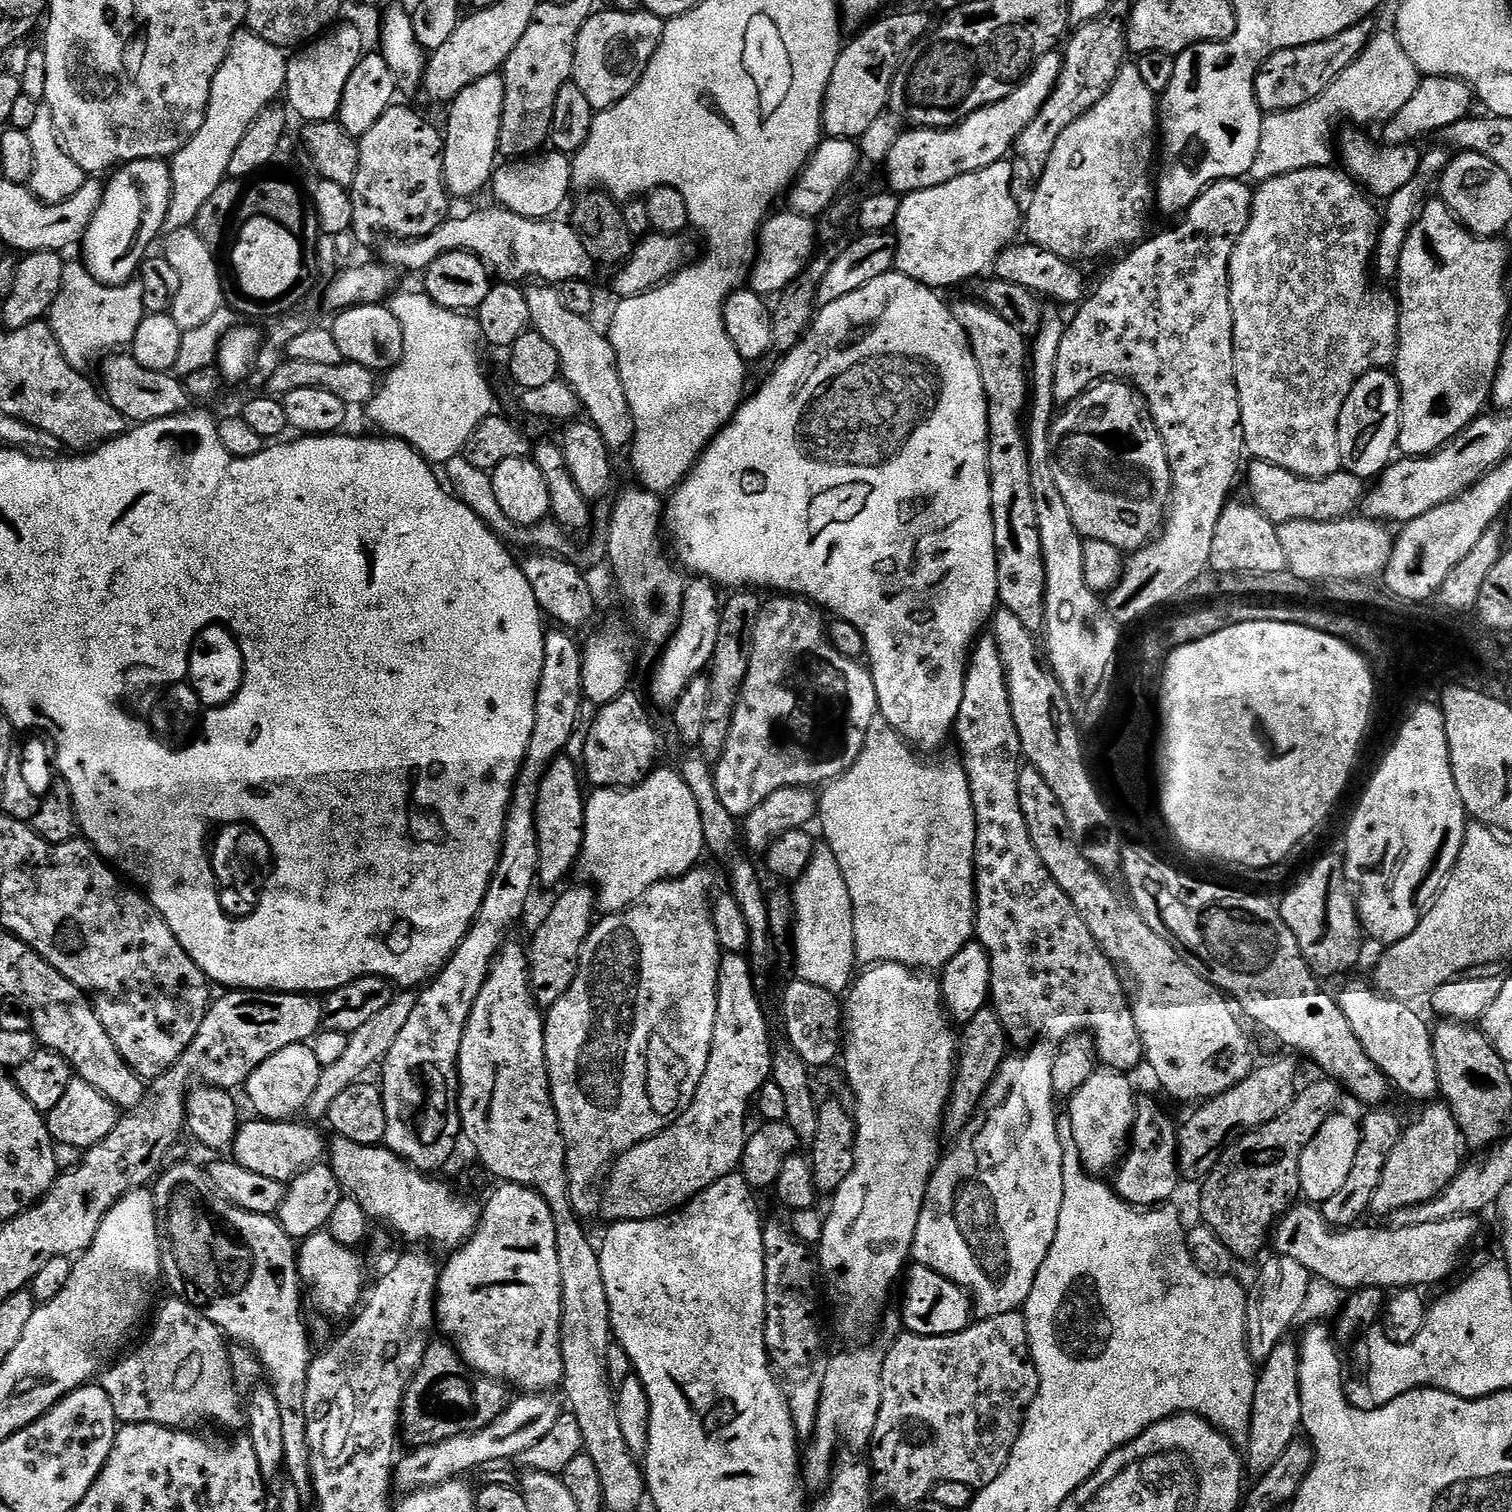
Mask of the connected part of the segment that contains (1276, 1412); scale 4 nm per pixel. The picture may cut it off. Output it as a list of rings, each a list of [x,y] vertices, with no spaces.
[[[1282,1342],[1274,1346],[1274,1354],[1262,1361],[1256,1378],[1254,1406],[1246,1437],[1246,1472],[1247,1475],[1249,1472],[1252,1478],[1265,1476],[1270,1466],[1274,1466],[1278,1458],[1282,1458],[1282,1450],[1286,1450],[1286,1446],[1290,1446],[1297,1439],[1296,1431],[1299,1433],[1302,1428],[1302,1408],[1298,1390],[1298,1348],[1295,1343],[1288,1343]]]

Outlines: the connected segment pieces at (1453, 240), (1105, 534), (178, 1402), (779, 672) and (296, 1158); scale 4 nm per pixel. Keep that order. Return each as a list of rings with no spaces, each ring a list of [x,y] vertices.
[[[1442,199],[1431,200],[1419,209],[1402,246],[1398,273],[1400,331],[1396,341],[1394,375],[1400,387],[1398,448],[1408,458],[1431,456],[1459,436],[1461,430],[1469,428],[1472,421],[1485,411],[1500,365],[1506,339],[1504,323],[1508,320],[1508,292],[1504,289],[1507,250],[1499,244],[1499,239],[1472,235]]]
[[[1105,378],[1093,383],[1092,387],[1087,388],[1077,400],[1072,400],[1069,404],[1063,405],[1062,411],[1053,420],[1051,425],[1051,448],[1050,484],[1058,486],[1060,499],[1066,502],[1066,507],[1070,510],[1070,518],[1074,518],[1074,526],[1080,531],[1085,540],[1108,542],[1111,546],[1131,554],[1137,548],[1144,547],[1159,533],[1172,499],[1172,471],[1166,454],[1166,446],[1158,434],[1158,426],[1153,422],[1148,404],[1144,401],[1143,394],[1137,388],[1119,378]]]
[[[179,1298],[171,1299],[161,1306],[144,1344],[138,1345],[125,1360],[117,1359],[111,1365],[113,1368],[103,1373],[102,1387],[110,1398],[110,1406],[114,1406],[114,1414],[121,1425],[157,1424],[163,1428],[190,1430],[196,1426],[194,1424],[204,1424],[207,1420],[228,1424],[236,1416],[236,1402],[230,1350],[224,1346],[226,1337],[221,1325],[207,1320],[193,1304]]]
[[[776,594],[771,598],[773,600],[769,604],[767,601],[761,607],[760,616],[756,620],[756,625],[752,631],[750,666],[748,667],[748,673],[740,691],[740,697],[736,703],[736,709],[732,715],[732,725],[726,738],[726,744],[722,750],[720,759],[715,761],[714,764],[718,798],[722,802],[722,806],[726,806],[726,810],[730,810],[730,814],[737,818],[749,816],[763,800],[770,798],[770,794],[774,794],[778,790],[816,786],[812,784],[824,786],[835,780],[837,776],[841,776],[858,758],[858,754],[862,750],[862,746],[866,740],[866,734],[873,720],[877,719],[878,716],[876,691],[874,690],[871,671],[867,667],[861,666],[857,661],[838,654],[838,650],[834,650],[834,646],[828,644],[826,620],[823,620],[825,617],[822,615],[821,609],[813,604],[811,600],[805,600],[791,594]]]
[[[252,1118],[249,1124],[241,1123],[236,1129],[231,1155],[246,1170],[254,1170],[254,1174],[262,1174],[281,1182],[291,1181],[304,1169],[317,1163],[326,1152],[326,1140],[325,1137],[320,1137],[320,1132],[316,1129],[318,1127],[308,1122],[292,1123],[296,1122],[277,1122],[263,1118]]]

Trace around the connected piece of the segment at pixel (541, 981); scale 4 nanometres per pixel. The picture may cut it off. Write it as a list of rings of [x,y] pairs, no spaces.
[[[565,887],[560,897],[552,904],[548,917],[540,924],[540,929],[532,936],[528,948],[528,978],[532,985],[537,1004],[541,1009],[552,1008],[570,990],[580,965],[580,948],[592,930],[594,900],[589,889]]]

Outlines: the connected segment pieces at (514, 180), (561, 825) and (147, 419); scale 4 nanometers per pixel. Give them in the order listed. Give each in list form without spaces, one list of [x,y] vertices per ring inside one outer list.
[[[544,150],[539,154],[525,156],[523,158],[512,158],[501,163],[496,171],[492,173],[490,192],[496,195],[496,200],[505,212],[513,212],[515,216],[521,216],[527,220],[547,220],[555,217],[556,212],[568,200],[568,192],[572,187],[572,161],[563,152],[555,150]]]
[[[561,754],[549,764],[536,795],[536,833],[538,834],[538,873],[539,883],[552,888],[565,883],[564,875],[568,867],[575,865],[580,858],[580,848],[584,845],[584,806],[585,793],[580,793],[582,776],[578,764]]]
[[[131,354],[113,355],[105,359],[103,364],[105,388],[103,391],[106,393],[106,399],[114,406],[114,410],[121,412],[124,419],[133,425],[149,424],[162,418],[180,416],[189,411],[189,389],[175,375],[146,370]]]

